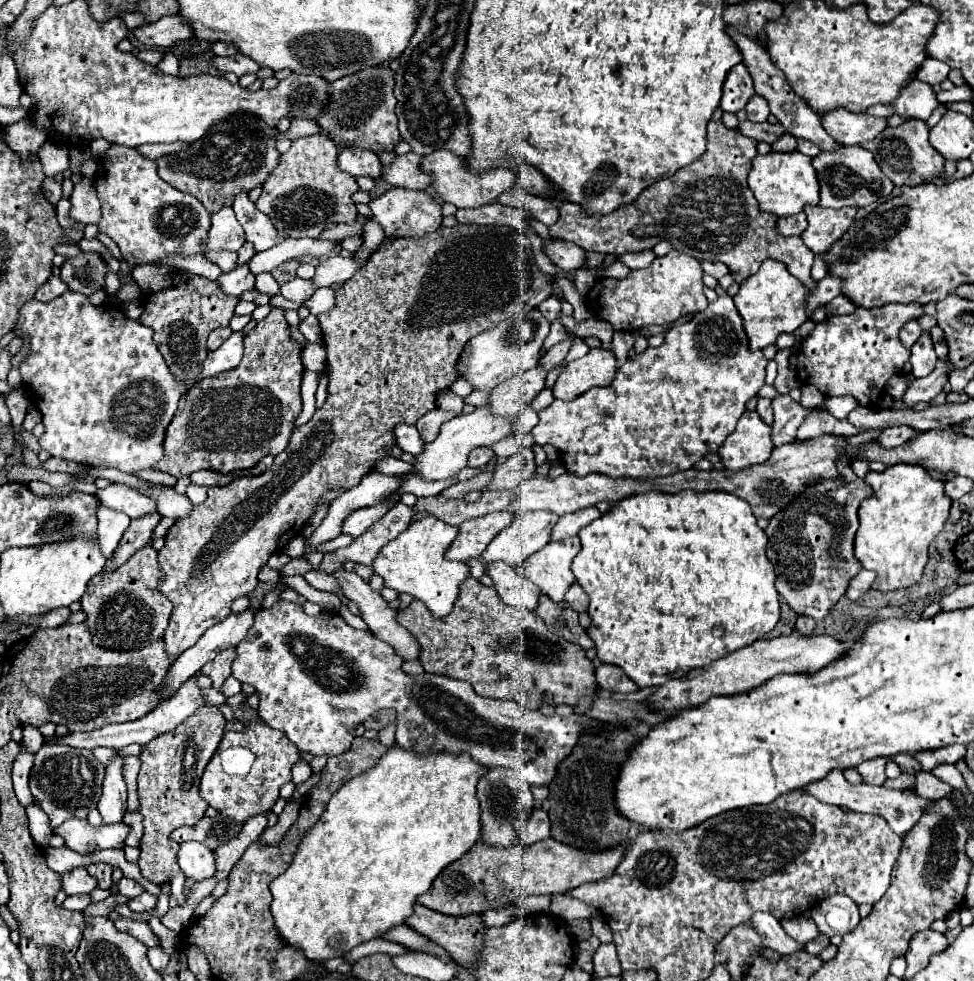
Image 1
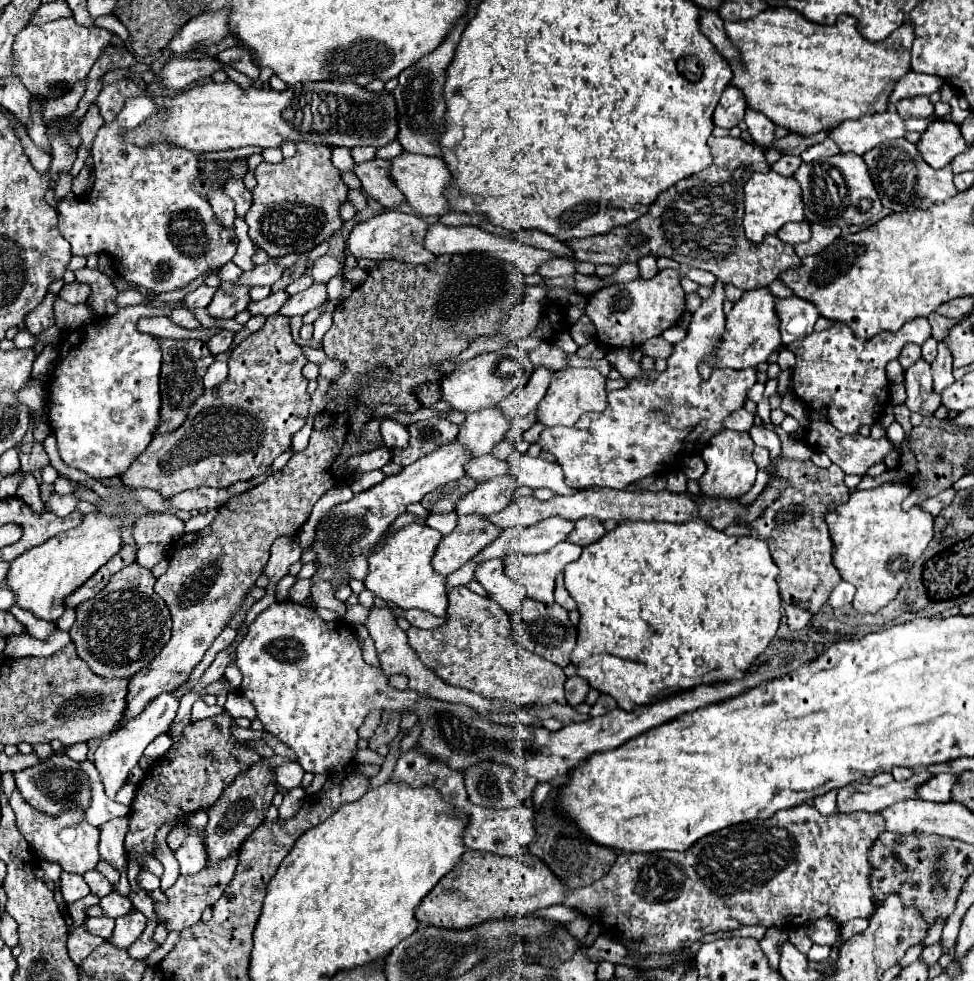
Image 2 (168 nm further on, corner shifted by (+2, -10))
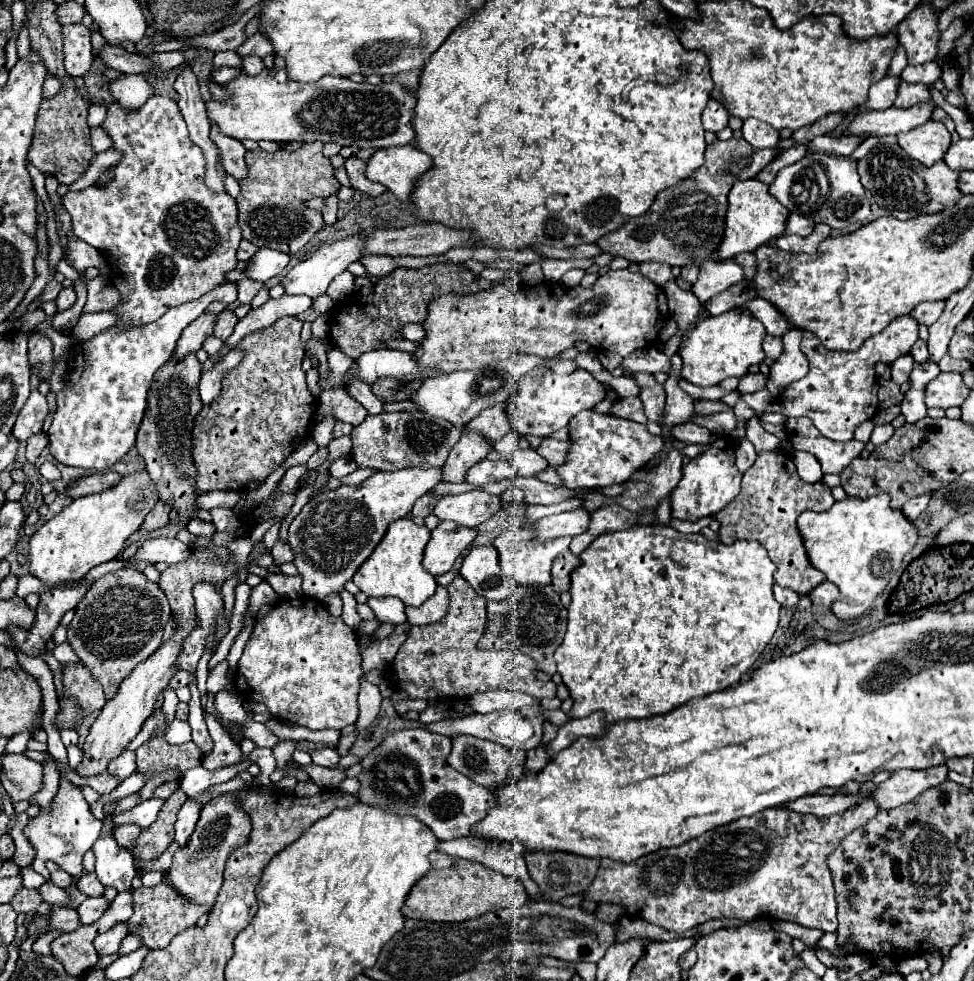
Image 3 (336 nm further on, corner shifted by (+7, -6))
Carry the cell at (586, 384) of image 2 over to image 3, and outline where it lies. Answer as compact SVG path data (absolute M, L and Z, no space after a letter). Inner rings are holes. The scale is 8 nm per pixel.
M535 366L529 370L519 382L517 390L509 400L507 412L511 428L519 436L539 436L547 438L549 434L557 432L559 428L567 426L569 420L583 410L591 410L595 404L599 404L605 398L605 388L601 382L593 378L587 370L575 370L567 376L553 374L547 366Z

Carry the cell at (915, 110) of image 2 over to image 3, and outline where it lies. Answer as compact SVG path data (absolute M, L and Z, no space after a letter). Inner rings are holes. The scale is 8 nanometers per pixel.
M901 82L901 88L897 88L897 100L893 102L893 106L897 108L909 108L917 102L929 102L929 90L925 84L909 84L909 82Z

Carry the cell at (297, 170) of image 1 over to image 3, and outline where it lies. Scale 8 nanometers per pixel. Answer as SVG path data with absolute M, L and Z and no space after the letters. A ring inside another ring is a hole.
M311 142L303 144L297 152L277 150L275 154L261 148L247 150L245 164L247 176L239 180L241 192L237 196L243 238L253 242L257 248L273 248L289 256L297 254L313 234L325 226L321 214L305 208L303 200L327 198L341 186L333 174L329 158L323 156L323 144Z

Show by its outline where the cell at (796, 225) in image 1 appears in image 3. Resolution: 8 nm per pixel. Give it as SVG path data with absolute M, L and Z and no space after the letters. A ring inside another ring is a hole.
M791 214L787 220L785 234L799 234L799 236L809 236L813 232L813 222L809 218L803 218L799 214Z

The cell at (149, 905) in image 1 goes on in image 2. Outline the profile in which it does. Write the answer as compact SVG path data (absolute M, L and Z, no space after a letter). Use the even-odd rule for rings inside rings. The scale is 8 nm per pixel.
M138 910L130 912L128 916L120 916L116 918L116 928L114 928L114 936L112 936L112 944L116 944L118 948L128 948L144 930L146 926L146 916Z

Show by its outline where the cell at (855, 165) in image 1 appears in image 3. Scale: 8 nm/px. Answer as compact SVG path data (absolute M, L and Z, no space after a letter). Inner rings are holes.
M807 154L797 164L783 168L777 174L777 180L769 186L769 194L789 208L789 212L797 212L813 222L829 224L833 230L841 230L855 222L865 222L871 212L871 204L859 182L857 162L831 158L825 154Z

